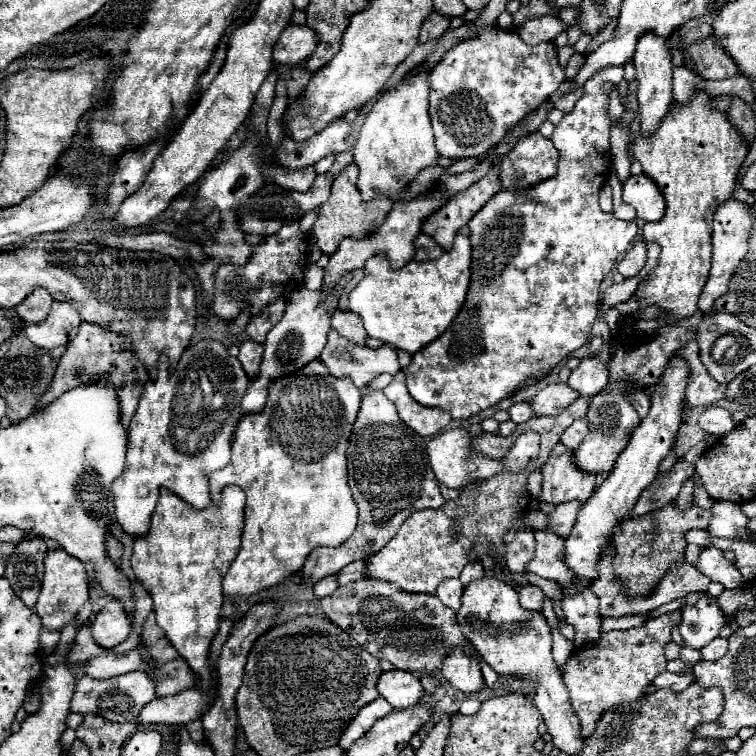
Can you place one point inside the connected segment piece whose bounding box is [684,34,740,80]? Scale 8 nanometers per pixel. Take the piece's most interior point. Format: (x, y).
(713, 61)

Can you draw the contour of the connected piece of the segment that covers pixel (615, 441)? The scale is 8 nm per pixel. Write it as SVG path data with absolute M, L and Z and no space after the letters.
M610 380L608 390L602 390L600 394L592 396L588 414L586 414L590 420L590 434L580 444L580 448L574 450L578 468L588 470L588 472L610 472L612 470L618 454L626 448L632 430L640 424L640 416L632 404L634 392L638 390L646 390L646 388L638 388L634 382L626 382L626 380Z

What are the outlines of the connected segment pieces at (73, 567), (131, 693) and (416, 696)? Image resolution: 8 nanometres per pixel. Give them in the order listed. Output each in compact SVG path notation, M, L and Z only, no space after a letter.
M54 550L48 552L48 556L44 558L44 580L42 580L42 590L38 596L38 602L34 606L34 612L40 616L42 626L50 632L58 632L62 630L80 610L80 606L84 606L90 598L88 594L88 578L86 578L86 570L84 564L80 560L76 560L74 556L68 556L64 550Z
M142 670L124 674L120 678L108 678L104 682L84 676L84 678L76 680L70 708L72 708L72 712L80 712L80 714L94 712L94 714L106 716L112 722L132 722L132 720L136 720L140 708L144 704L148 704L148 700L152 700L152 698L156 698L154 684L152 684L152 680L148 680L148 676Z
M404 670L384 672L378 678L378 692L396 710L416 706L424 696L424 688L420 684L420 678L416 674L412 674L412 672L404 672Z

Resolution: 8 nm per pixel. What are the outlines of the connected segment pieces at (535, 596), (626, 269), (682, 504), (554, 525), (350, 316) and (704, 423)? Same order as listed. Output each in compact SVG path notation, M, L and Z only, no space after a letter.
M522 586L520 590L520 604L528 610L542 610L544 606L544 592L538 586Z
M639 241L624 254L624 258L618 262L618 272L626 278L636 276L642 266L647 262L647 249L644 241Z
M689 479L681 487L680 493L676 499L678 507L682 510L686 510L689 503L694 503L694 489L696 485L696 480Z
M570 500L570 502L562 502L560 506L556 506L556 510L550 514L548 530L566 538L576 524L576 516L578 516L580 508L582 508L580 500Z
M336 310L334 316L332 316L332 328L340 336L344 336L346 340L366 346L368 334L364 332L364 326L360 324L360 318L354 312L340 312L340 310Z
M708 406L698 420L698 426L706 432L706 434L714 434L714 436L724 436L728 434L736 424L730 416L730 412L726 408L720 406Z

